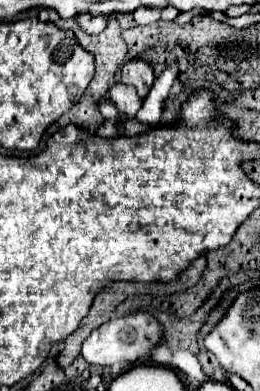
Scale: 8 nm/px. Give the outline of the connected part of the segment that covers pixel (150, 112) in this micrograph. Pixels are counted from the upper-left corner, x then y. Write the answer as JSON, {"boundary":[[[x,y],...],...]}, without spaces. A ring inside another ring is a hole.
{"boundary":[[[172,64],[172,66],[166,68],[166,72],[162,72],[162,74],[156,78],[156,82],[154,82],[150,94],[148,94],[146,100],[144,100],[144,106],[142,106],[140,112],[134,116],[140,124],[154,126],[154,124],[160,122],[164,100],[168,98],[168,92],[170,92],[170,88],[172,88],[176,76],[178,76],[178,70],[176,70],[176,66]]]}

